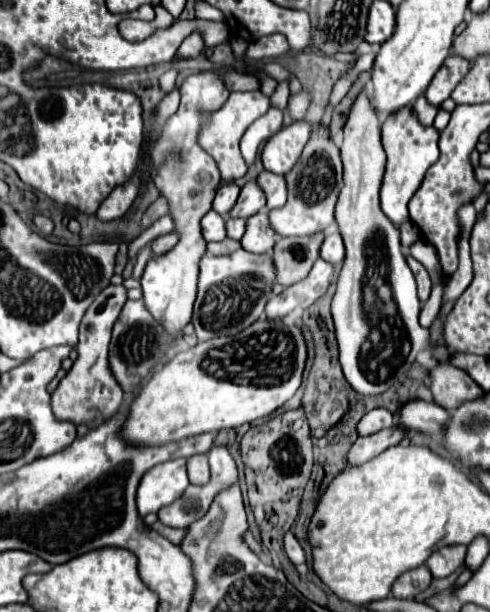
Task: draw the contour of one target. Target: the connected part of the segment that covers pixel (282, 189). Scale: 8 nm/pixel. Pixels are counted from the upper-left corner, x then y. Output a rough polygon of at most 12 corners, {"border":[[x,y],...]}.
{"border":[[262,170],[256,182],[264,190],[266,208],[286,204],[284,176]]}

